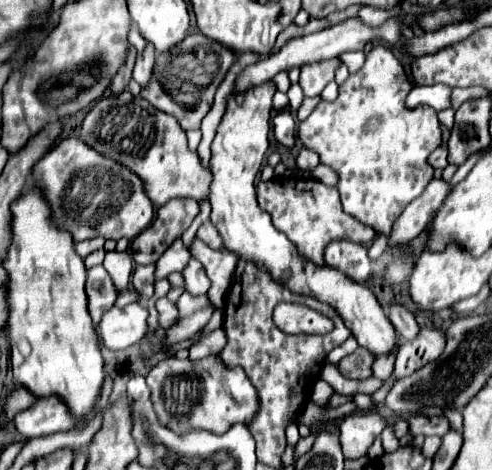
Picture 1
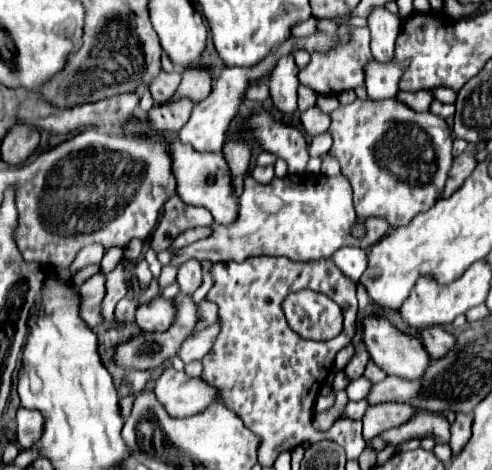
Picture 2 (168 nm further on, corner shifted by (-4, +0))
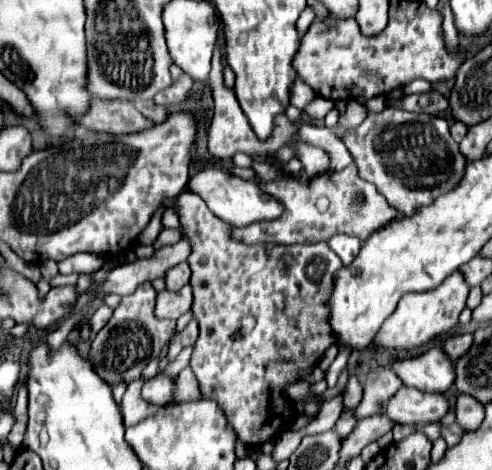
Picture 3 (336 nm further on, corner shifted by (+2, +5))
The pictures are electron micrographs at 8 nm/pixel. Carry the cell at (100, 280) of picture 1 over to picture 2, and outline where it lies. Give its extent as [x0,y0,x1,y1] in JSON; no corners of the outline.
[79,271,105,327]

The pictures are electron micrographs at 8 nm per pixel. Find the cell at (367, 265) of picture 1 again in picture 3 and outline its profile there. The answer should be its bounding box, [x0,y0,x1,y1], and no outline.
[329,234,361,266]

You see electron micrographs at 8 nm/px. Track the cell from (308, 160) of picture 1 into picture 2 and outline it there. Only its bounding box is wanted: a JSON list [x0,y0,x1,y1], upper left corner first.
[309,131,331,157]

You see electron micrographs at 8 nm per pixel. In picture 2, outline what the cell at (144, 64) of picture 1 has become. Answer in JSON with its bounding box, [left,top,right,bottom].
[151,73,181,105]

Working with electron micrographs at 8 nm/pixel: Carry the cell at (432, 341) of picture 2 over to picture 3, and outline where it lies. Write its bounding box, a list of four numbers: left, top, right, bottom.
[441,334,473,360]

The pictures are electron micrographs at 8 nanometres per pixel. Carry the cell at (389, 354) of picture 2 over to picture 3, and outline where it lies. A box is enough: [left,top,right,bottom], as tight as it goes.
[393,346,453,392]

